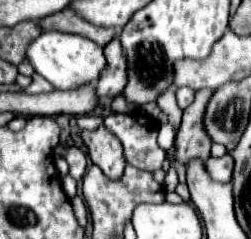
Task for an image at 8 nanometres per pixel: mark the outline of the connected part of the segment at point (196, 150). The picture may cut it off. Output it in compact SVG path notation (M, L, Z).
M198 90L194 94L194 102L184 110L182 126L178 130L176 140L176 156L182 164L188 164L192 158L206 160L210 156L210 136L206 136L206 128L202 128L202 112L206 112L206 104L210 102L212 90Z

